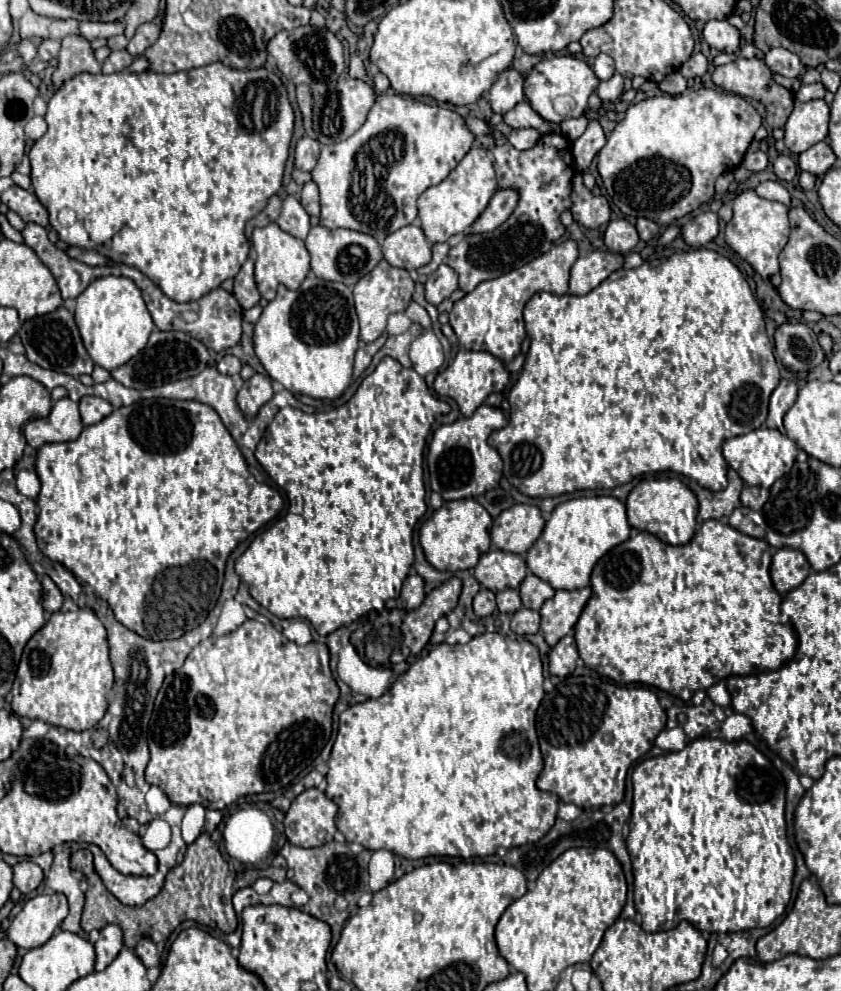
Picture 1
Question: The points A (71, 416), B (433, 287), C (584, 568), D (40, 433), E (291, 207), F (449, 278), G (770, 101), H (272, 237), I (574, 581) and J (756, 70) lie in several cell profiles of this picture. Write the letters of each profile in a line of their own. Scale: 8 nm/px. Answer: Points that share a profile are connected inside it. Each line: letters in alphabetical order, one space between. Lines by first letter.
A D
B F
C I
E
G J
H

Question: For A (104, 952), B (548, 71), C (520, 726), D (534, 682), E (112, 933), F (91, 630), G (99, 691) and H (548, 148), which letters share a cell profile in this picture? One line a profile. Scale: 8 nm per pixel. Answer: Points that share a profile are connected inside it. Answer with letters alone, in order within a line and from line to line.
A E
B
C D
F G
H

